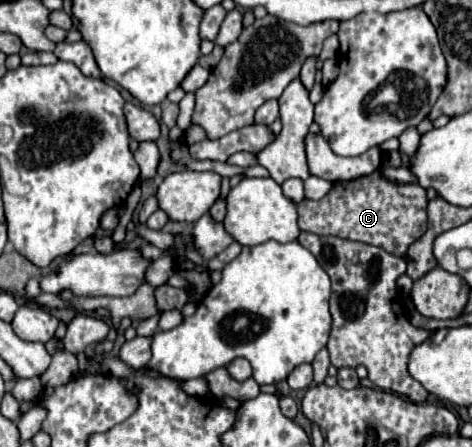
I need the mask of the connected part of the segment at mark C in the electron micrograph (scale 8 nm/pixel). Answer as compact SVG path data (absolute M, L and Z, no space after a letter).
M375 170L351 182L335 182L331 192L317 202L303 200L297 206L297 214L303 232L349 238L405 256L407 248L427 230L427 196L419 184L397 184Z

